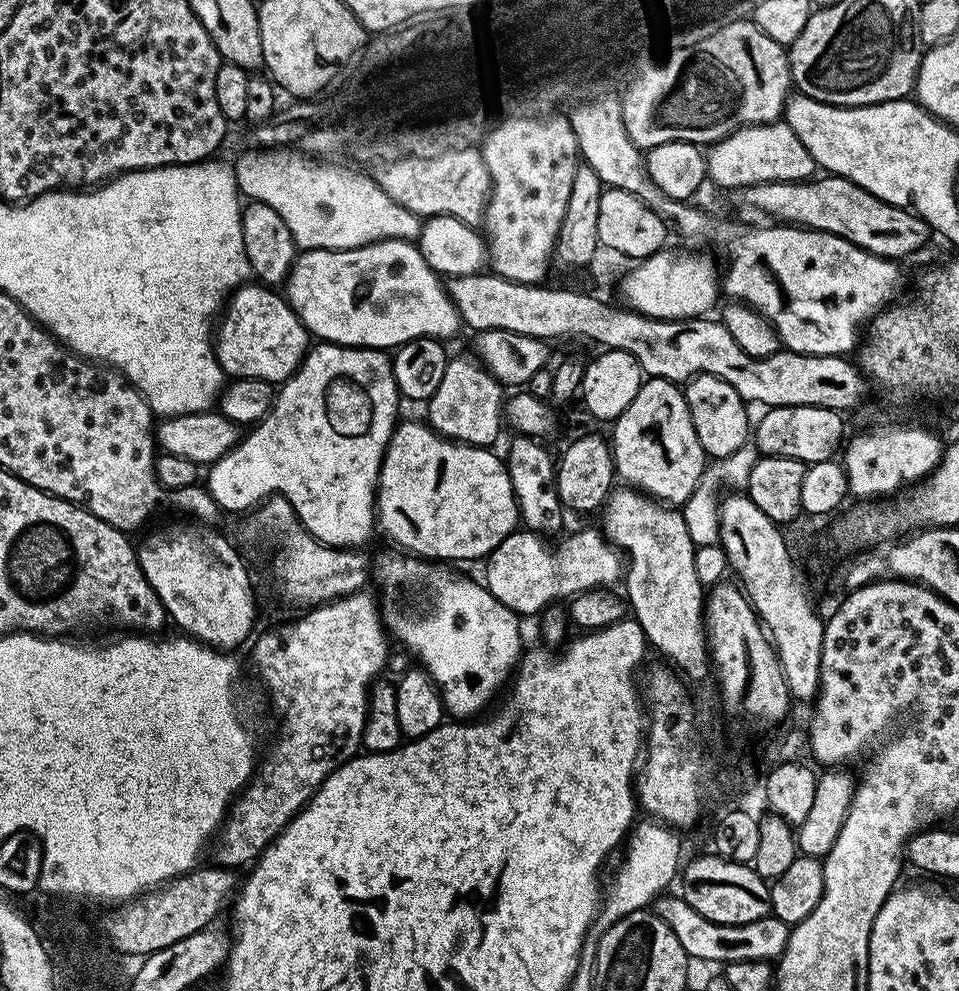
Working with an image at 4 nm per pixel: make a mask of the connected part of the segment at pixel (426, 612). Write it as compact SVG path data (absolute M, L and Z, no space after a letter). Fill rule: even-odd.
M392 550L374 568L382 597L379 609L389 637L401 640L435 682L447 715L476 718L493 703L492 696L501 695L500 687L509 683L518 667L522 620L502 606L483 583L460 580L452 568L444 562Z

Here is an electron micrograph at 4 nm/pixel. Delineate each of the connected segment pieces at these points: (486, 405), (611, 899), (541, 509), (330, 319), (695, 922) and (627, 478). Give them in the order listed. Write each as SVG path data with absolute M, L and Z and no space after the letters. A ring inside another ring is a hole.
M453 355L449 359L438 390L434 390L434 394L426 401L426 420L435 432L450 440L459 440L462 444L492 446L500 436L506 392L480 360L469 356Z
M644 818L644 821L642 820L635 825L634 831L627 841L628 853L624 856L624 865L617 870L616 881L613 882L612 889L609 892L607 889L600 905L600 911L596 914L594 928L597 933L604 933L607 928L614 926L632 912L647 909L661 893L671 889L668 887L671 886L672 879L675 876L677 879L678 873L681 871L681 833L663 822L657 822L655 819Z
M516 434L511 437L512 445L506 455L506 467L510 474L510 482L514 490L516 504L520 508L520 518L523 527L529 532L543 534L552 538L552 535L564 524L566 509L558 498L556 489L556 469L558 467L554 456L543 448L539 439Z
M389 238L387 240L375 240L372 244L367 244L361 248L309 248L301 251L292 263L292 268L288 271L286 281L286 299L288 305L295 310L298 318L303 322L313 337L329 344L342 344L350 348L378 348L381 350L395 350L401 344L410 342L419 336L434 336L445 338L452 336L459 328L462 328L460 312L456 308L455 302L448 297L448 290L445 281L426 262L426 258L420 253L419 247L415 243L407 240Z
M672 894L661 895L655 901L654 911L662 918L662 922L666 922L666 926L670 926L670 930L674 930L674 938L682 942L682 950L686 950L686 954L693 961L709 960L712 964L720 964L719 966L759 960L776 962L784 953L790 926L778 917L769 914L745 924L719 924L710 922L710 918L702 918L698 910L685 902L683 895L668 895Z
M659 378L645 379L634 402L626 406L611 428L612 460L616 464L617 477L625 485L665 505L686 503L703 476L706 457L680 384Z

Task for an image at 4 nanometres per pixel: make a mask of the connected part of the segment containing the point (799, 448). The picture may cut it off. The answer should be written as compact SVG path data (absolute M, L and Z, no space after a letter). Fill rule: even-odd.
M778 407L767 409L763 414L754 430L754 441L761 455L792 457L805 464L816 464L833 459L843 443L843 415L829 408Z

